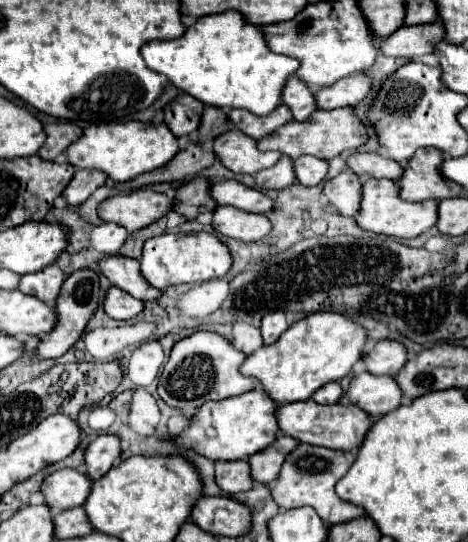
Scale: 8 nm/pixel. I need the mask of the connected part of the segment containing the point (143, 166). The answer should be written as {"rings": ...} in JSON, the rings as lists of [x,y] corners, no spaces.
{"rings":[[[139,120],[109,122],[85,128],[85,134],[67,150],[67,162],[75,168],[103,170],[115,182],[127,182],[139,174],[165,166],[179,150],[179,138],[167,128],[165,122],[149,124]]]}

